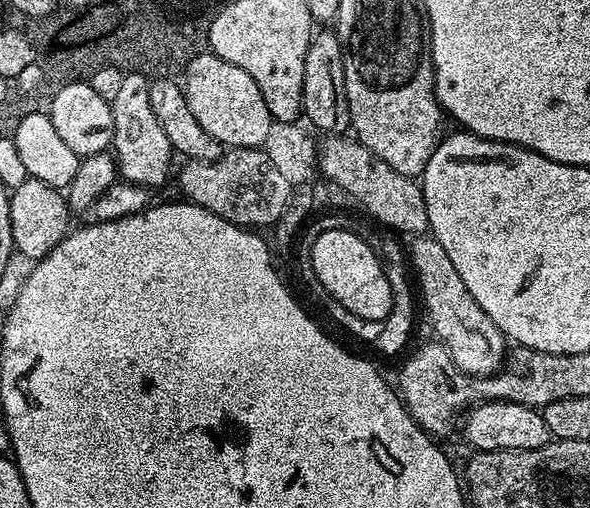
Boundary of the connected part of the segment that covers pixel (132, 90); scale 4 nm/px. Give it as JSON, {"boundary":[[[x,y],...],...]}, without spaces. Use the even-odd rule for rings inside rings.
{"boundary":[[[128,70],[117,97],[110,101],[115,130],[110,150],[115,156],[118,178],[148,189],[159,187],[166,181],[167,174],[171,171],[171,159],[173,160],[169,137],[165,137],[161,121],[157,121],[153,105],[149,105],[151,85],[152,80],[146,74]]]}

